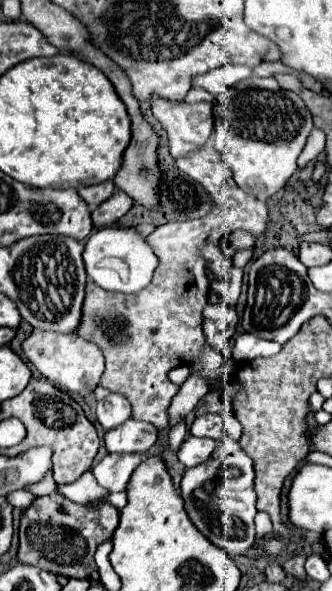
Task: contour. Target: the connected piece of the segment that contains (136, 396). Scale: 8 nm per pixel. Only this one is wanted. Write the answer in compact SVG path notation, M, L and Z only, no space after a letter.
M212 143L186 159L178 159L176 167L204 187L208 197L214 201L212 211L200 219L160 225L146 237L160 259L160 265L152 283L144 291L132 295L110 293L100 289L94 281L88 281L82 319L74 331L86 341L98 345L106 359L106 371L100 385L126 395L132 403L132 417L148 421L156 429L164 429L168 425L168 403L178 391L178 385L172 385L168 379L168 371L192 364L204 349L202 321L204 307L209 305L207 271L210 268L201 256L203 248L208 242L216 241L220 246L222 239L227 239L238 229L260 237L268 223L266 203L236 185L232 171Z

